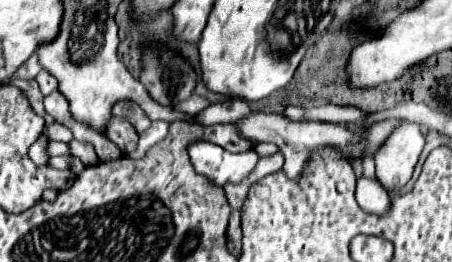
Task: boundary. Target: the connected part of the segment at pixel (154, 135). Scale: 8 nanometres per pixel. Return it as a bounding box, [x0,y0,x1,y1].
[126,121,170,160]

